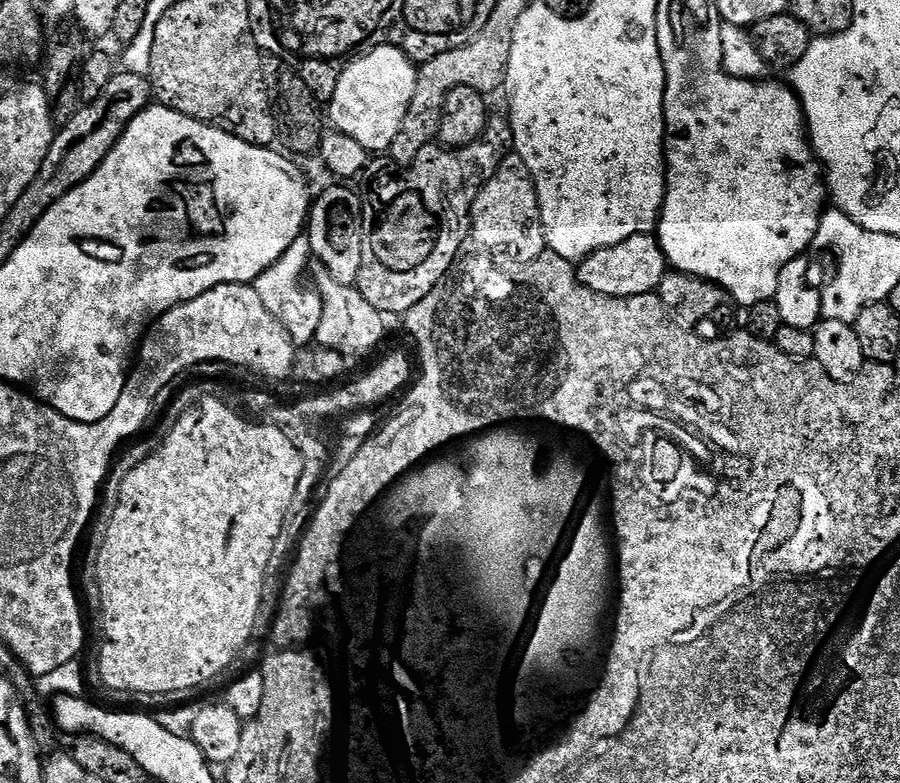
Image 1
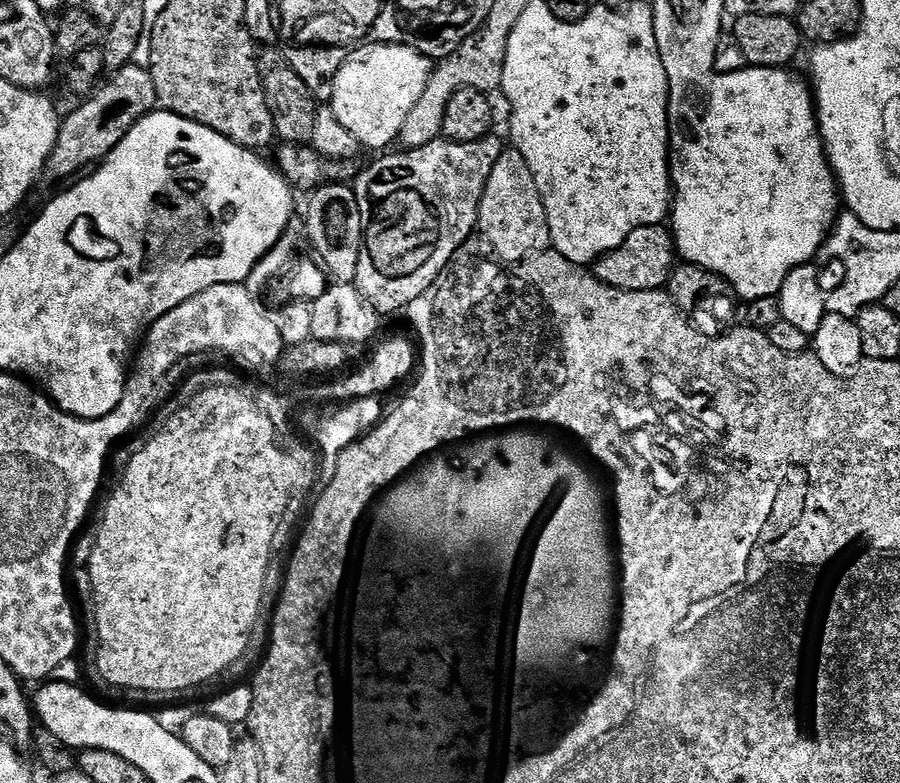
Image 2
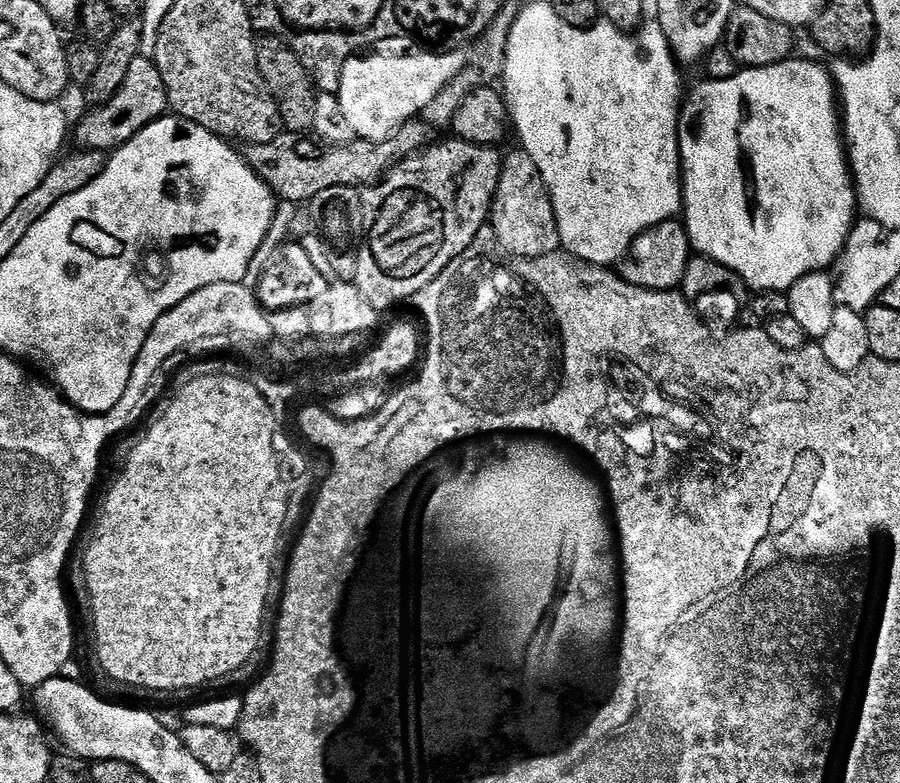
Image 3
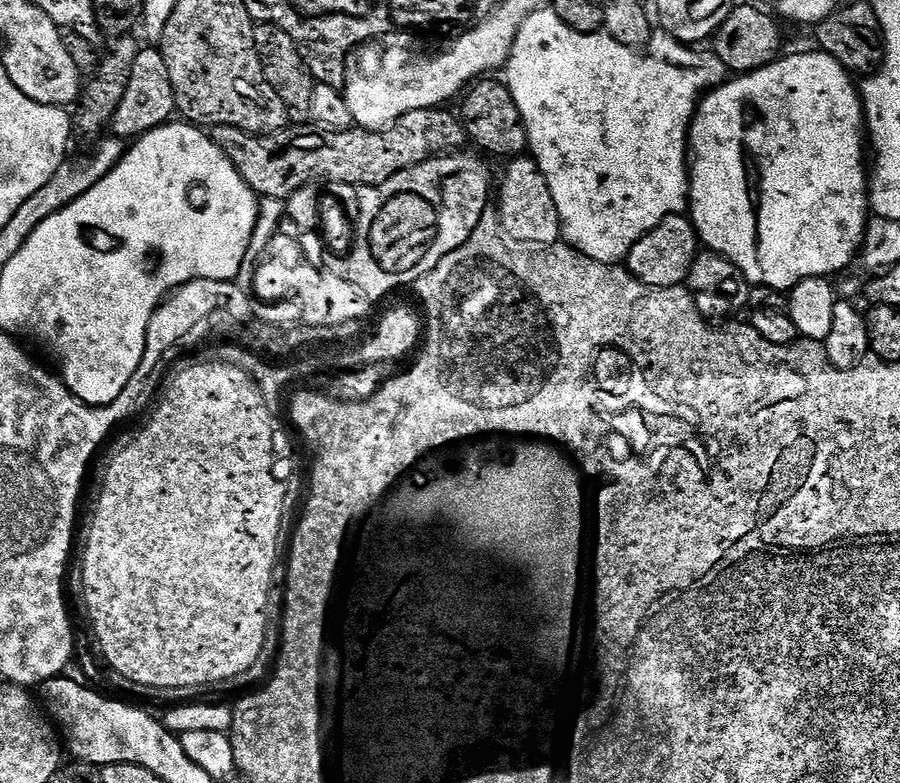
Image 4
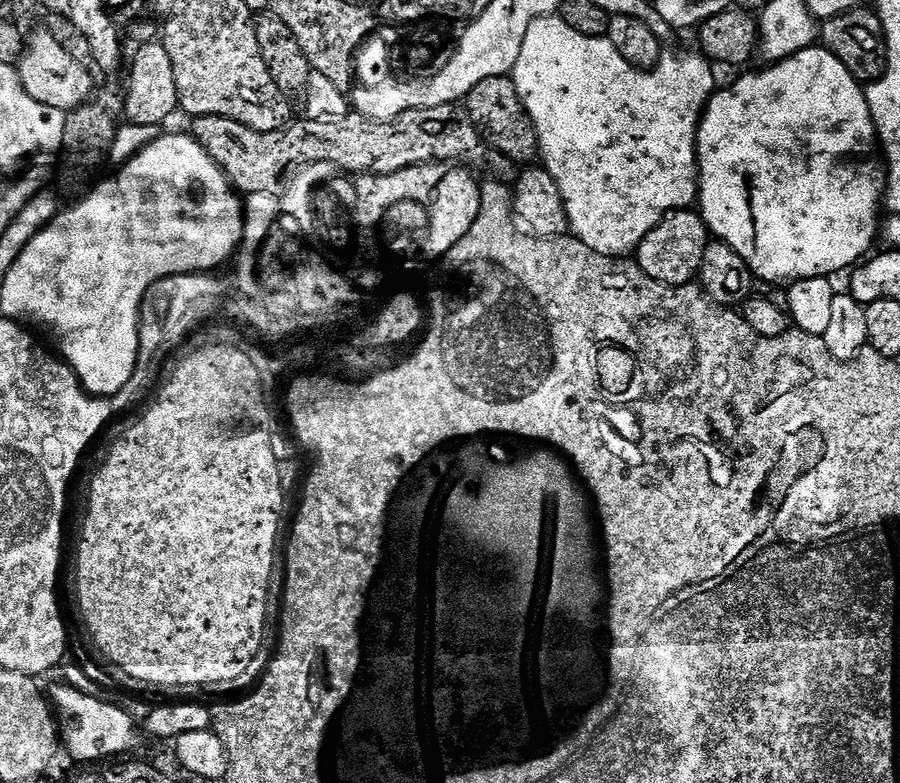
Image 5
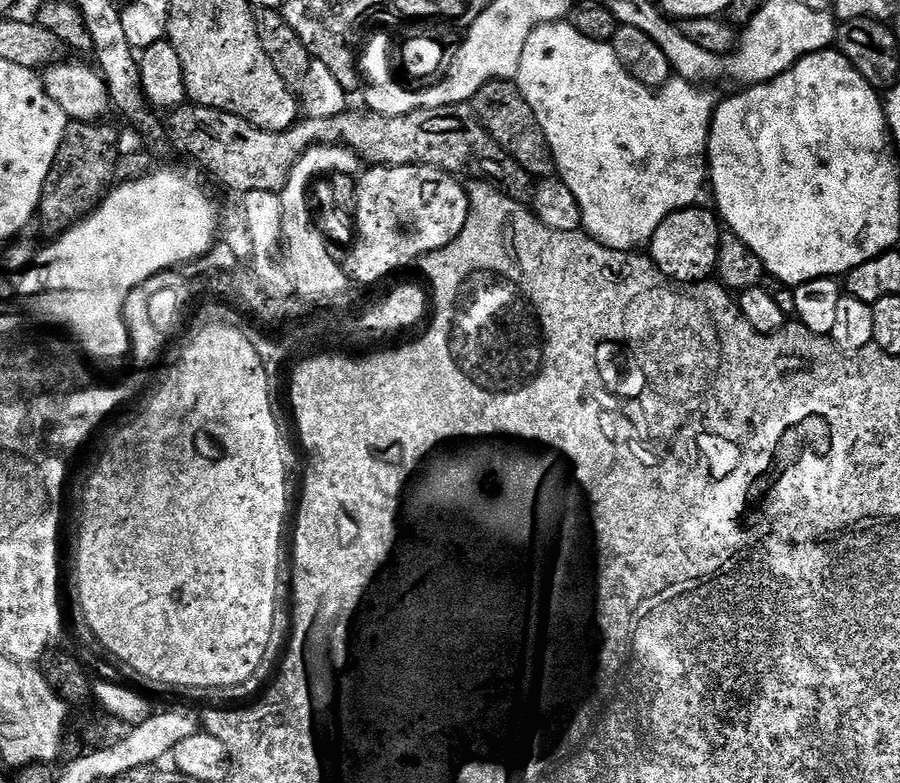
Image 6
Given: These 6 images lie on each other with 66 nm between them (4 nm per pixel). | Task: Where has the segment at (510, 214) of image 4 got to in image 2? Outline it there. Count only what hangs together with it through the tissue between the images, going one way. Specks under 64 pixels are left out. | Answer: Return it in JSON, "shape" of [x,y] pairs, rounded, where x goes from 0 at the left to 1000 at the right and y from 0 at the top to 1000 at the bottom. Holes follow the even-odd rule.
{"shape":[[[561,188],[553,207],[549,207],[549,217],[544,217],[531,268],[531,296],[538,300],[539,309],[552,327],[550,331],[560,340],[573,340],[610,321],[611,289],[602,248],[598,248],[598,232],[593,232],[584,202],[571,188]]]}

